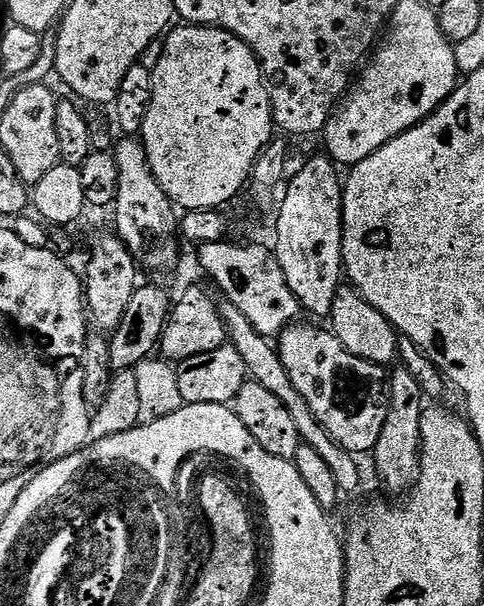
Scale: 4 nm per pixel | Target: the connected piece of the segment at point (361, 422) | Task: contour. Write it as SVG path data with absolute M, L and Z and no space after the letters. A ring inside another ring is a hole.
M296 323L289 326L277 338L277 350L285 371L288 372L298 394L309 403L317 423L325 429L336 444L354 455L370 454L375 448L377 439L381 439L381 427L385 427L387 418L389 394L384 390L384 386L389 381L388 370L382 365L357 359L357 355L349 355L349 351L341 347L341 339L337 339L330 328L318 329L315 325L303 324Z

